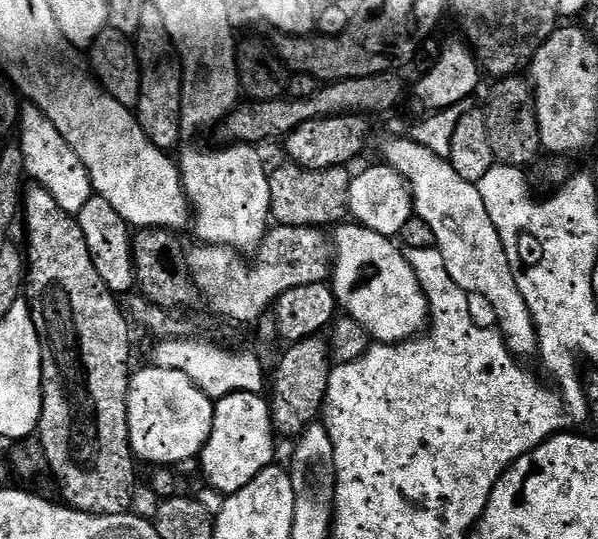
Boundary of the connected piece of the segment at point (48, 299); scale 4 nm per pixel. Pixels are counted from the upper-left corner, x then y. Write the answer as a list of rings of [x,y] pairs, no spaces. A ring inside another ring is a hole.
[[[31,185],[26,188],[25,194],[21,199],[21,223],[27,226],[27,247],[25,246],[25,298],[30,303],[33,325],[36,326],[37,337],[40,338],[41,357],[43,358],[43,404],[41,405],[41,415],[39,428],[37,430],[37,438],[39,444],[45,449],[45,457],[51,466],[51,472],[55,478],[55,485],[58,494],[63,494],[62,502],[66,506],[71,507],[74,511],[81,511],[84,515],[121,515],[132,510],[131,494],[135,491],[135,467],[137,468],[137,460],[131,451],[131,442],[129,441],[129,423],[127,421],[127,390],[131,384],[131,376],[133,367],[130,367],[127,362],[131,359],[131,331],[133,332],[132,324],[129,322],[128,316],[125,314],[124,308],[121,306],[120,300],[115,294],[105,285],[105,281],[101,281],[101,277],[97,274],[97,269],[93,269],[93,261],[89,257],[89,245],[85,245],[85,233],[81,233],[81,225],[78,218],[69,214],[65,209],[61,209],[61,205],[57,205],[57,201],[53,201],[53,197],[43,187]]]

